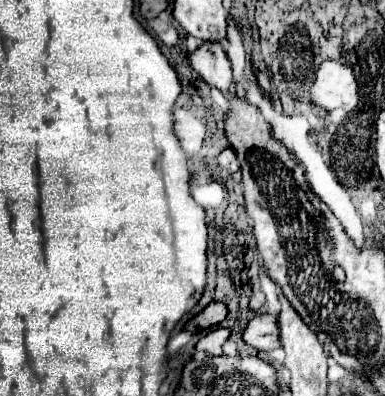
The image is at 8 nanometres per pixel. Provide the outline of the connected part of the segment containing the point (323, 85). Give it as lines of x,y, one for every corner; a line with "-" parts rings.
327,60
317,70
311,86
311,100
325,110
355,110
359,104
359,82
349,64
341,60

